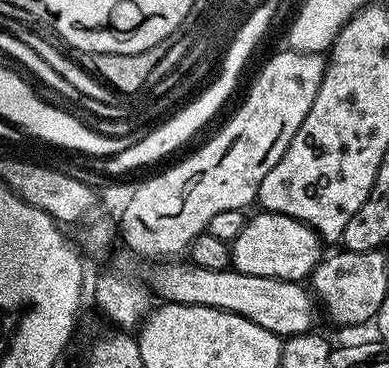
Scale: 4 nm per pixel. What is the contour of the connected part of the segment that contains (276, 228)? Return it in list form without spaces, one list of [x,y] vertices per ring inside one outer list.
[[[265,209],[259,212],[259,215],[251,214],[247,218],[244,229],[240,229],[240,233],[230,244],[230,262],[233,270],[240,273],[252,273],[252,277],[272,277],[273,279],[293,279],[295,281],[302,281],[313,275],[315,267],[324,258],[324,244],[318,235],[308,225],[287,215]]]

